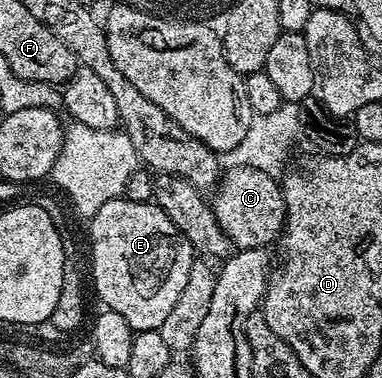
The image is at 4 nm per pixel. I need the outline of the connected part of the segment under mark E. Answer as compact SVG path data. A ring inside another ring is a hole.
M117 199L106 203L90 219L92 225L92 281L107 308L118 311L133 331L159 329L172 310L194 260L192 244L160 209L159 204Z

